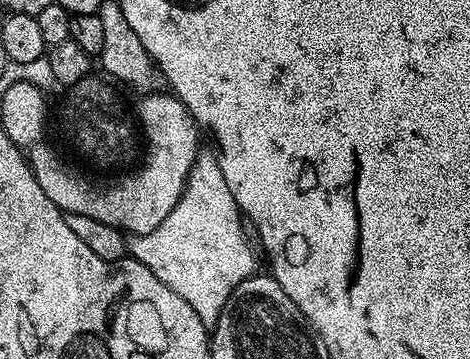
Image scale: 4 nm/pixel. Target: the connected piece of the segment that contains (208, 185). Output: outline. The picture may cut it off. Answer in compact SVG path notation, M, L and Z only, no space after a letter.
M202 151L192 163L184 191L176 207L168 211L168 219L156 231L131 236L128 253L148 267L164 287L172 287L210 327L220 319L220 311L224 311L232 291L256 273L254 253L246 242L242 225L243 214L236 199L232 199L232 191L228 191L228 183L224 183L217 156Z

